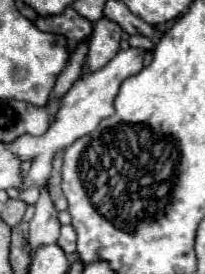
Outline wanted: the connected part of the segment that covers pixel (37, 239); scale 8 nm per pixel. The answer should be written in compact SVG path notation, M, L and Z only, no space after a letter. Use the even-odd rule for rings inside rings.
M42 187L40 189L40 199L36 203L36 213L34 213L34 219L30 221L30 229L28 229L30 255L42 245L56 243L58 233L60 233L58 211L54 209L54 203L48 195L48 187Z

